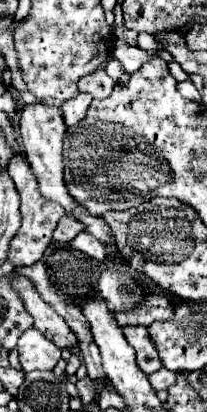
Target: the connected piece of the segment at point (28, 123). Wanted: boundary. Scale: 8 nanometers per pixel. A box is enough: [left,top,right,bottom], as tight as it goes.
[19,102,113,242]

